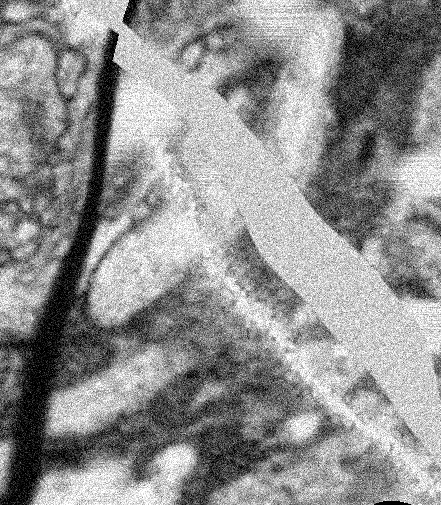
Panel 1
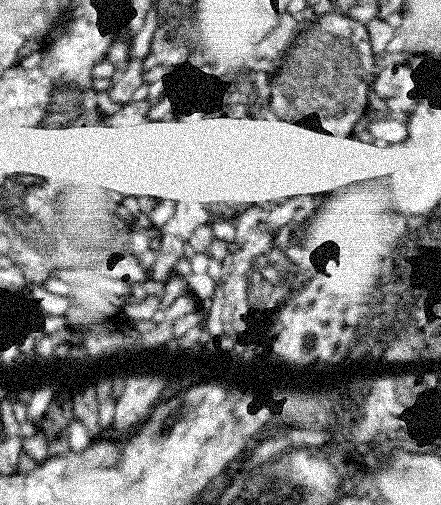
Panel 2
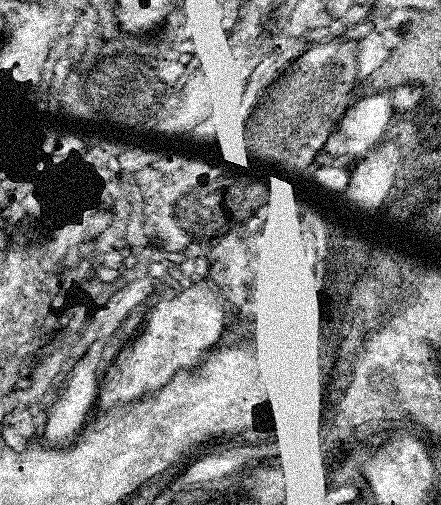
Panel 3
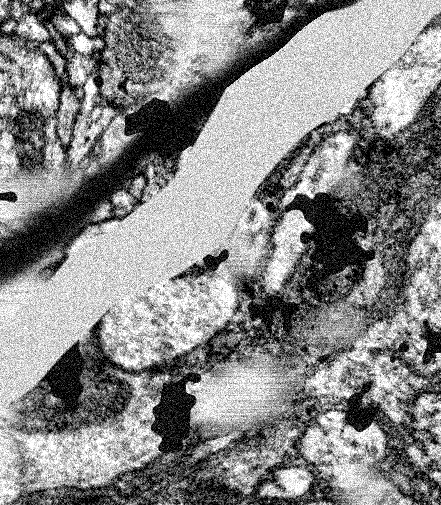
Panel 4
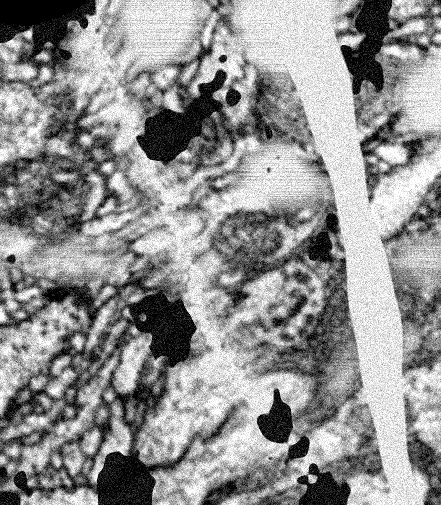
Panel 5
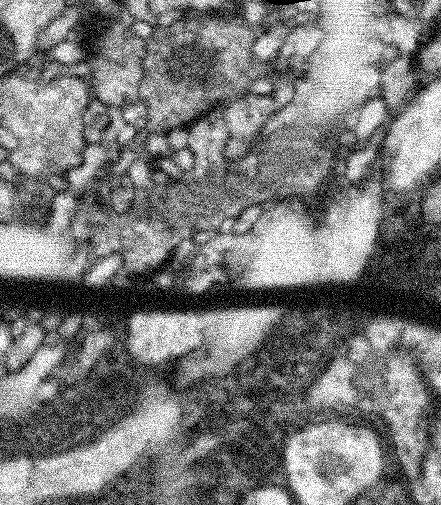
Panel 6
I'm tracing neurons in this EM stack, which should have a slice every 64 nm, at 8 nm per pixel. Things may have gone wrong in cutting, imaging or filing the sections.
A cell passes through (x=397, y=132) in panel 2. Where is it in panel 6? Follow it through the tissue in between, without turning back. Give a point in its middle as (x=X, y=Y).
(x=355, y=166)

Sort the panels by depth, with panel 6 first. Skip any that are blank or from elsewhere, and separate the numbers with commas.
6, 1, 4, 2, 3, 5

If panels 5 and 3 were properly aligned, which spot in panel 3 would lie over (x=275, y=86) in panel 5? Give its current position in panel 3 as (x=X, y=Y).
(x=271, y=99)

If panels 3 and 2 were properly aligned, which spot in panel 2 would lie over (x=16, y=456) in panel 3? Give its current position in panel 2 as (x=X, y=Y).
(x=82, y=464)

